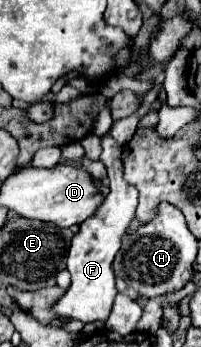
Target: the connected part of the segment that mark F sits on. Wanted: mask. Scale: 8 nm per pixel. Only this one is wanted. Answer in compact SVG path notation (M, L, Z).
M105 135L101 139L103 153L101 161L107 167L107 177L109 177L109 195L105 197L105 203L97 209L97 213L81 223L77 235L71 241L69 255L67 255L67 271L71 273L71 287L67 293L55 303L55 313L79 319L83 323L91 321L105 321L111 313L113 299L117 295L115 287L115 273L113 273L113 259L117 251L121 249L121 239L127 235L127 229L131 221L135 219L135 209L137 209L137 189L123 179L123 163L121 163L121 145L111 137Z

